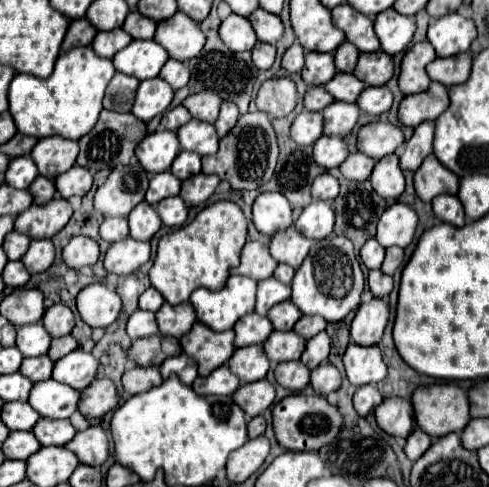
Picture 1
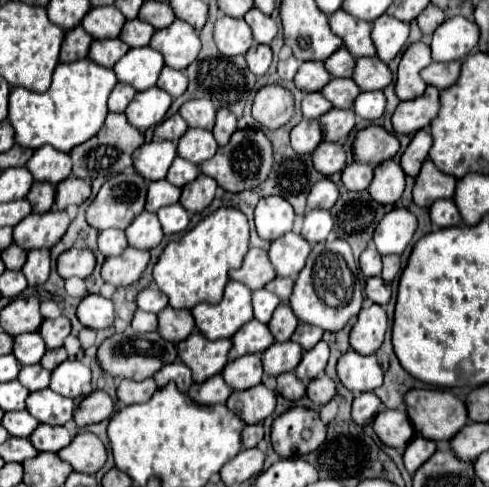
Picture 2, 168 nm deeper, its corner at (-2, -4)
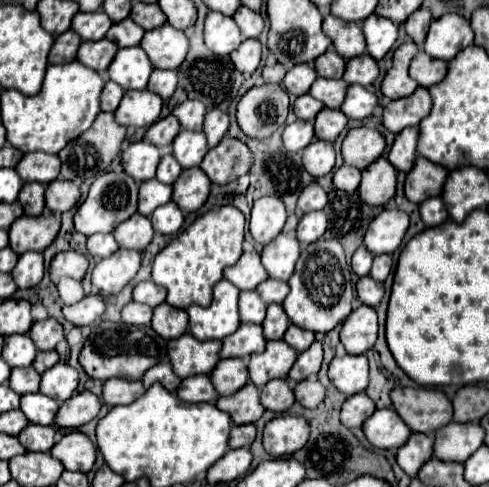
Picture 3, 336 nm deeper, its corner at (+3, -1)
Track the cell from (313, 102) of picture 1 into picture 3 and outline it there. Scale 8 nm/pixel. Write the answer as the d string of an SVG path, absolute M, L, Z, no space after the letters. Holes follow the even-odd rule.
M310 93L300 95L300 97L294 101L294 113L296 113L296 117L298 117L298 119L306 119L306 121L312 121L322 107L324 107L322 101L314 99Z

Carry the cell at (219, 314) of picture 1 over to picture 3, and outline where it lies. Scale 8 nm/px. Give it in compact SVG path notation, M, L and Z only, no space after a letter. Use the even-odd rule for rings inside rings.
M218 281L214 285L214 299L210 307L190 305L186 309L190 315L190 333L200 341L232 335L240 327L238 293L240 289L230 281Z

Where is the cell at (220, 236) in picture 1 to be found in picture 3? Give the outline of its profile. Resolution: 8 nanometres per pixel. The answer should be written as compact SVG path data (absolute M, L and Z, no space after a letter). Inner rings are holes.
M230 205L218 211L208 211L200 215L188 229L174 237L154 259L152 281L168 291L166 303L178 309L186 309L196 303L208 307L212 301L212 287L222 279L222 271L234 265L242 255L244 241L244 215Z

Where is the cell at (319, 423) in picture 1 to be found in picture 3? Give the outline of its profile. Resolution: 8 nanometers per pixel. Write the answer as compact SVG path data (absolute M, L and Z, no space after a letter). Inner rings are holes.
M278 415L264 427L264 449L272 457L290 457L310 437L310 425L302 415Z

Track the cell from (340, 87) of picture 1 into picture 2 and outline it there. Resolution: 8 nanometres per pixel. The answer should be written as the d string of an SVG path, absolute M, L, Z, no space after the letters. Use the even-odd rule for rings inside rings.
M331 78L329 84L321 90L321 94L335 106L343 110L351 110L355 98L359 96L359 88L351 78Z

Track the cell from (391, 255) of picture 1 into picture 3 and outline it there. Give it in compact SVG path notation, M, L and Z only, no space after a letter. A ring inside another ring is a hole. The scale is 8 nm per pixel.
M374 255L374 265L370 271L370 277L376 281L384 281L390 275L392 269L392 257L390 255Z

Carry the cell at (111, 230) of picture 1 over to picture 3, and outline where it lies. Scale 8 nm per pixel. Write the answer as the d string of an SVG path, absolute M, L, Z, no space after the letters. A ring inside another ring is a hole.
M96 233L96 235L88 237L88 253L92 257L104 259L116 251L118 251L118 243L116 243L112 233Z

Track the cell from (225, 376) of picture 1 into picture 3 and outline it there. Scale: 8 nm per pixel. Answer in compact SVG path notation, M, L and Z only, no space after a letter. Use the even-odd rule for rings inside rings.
M196 375L182 381L182 385L176 389L176 395L186 403L210 403L218 399L218 391L214 389L208 375Z

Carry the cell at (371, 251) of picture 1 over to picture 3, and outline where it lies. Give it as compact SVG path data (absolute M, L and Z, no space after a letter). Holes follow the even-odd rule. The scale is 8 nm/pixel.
M362 245L362 247L354 253L354 257L352 257L352 271L354 271L358 277L368 275L370 269L372 269L372 259L374 259L374 255L368 253L368 249Z

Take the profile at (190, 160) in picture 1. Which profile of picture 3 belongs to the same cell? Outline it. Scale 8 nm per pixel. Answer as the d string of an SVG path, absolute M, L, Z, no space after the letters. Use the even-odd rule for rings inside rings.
M164 155L160 165L158 165L158 173L156 173L156 179L162 181L162 183L168 183L172 185L172 181L176 181L176 177L182 173L182 167L180 163L176 161L174 155Z

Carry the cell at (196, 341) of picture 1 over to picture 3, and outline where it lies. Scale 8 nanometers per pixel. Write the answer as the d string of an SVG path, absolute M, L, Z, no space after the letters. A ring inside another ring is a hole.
M184 333L178 339L168 341L168 357L174 367L174 373L182 379L192 375L208 375L220 361L218 353L222 349L222 341L198 341L192 333Z

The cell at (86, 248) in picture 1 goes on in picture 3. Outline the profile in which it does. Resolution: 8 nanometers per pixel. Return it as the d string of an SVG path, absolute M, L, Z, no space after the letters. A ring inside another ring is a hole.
M64 251L58 253L52 259L50 265L50 279L58 283L62 277L72 277L72 279L82 279L88 271L88 257L78 251Z

